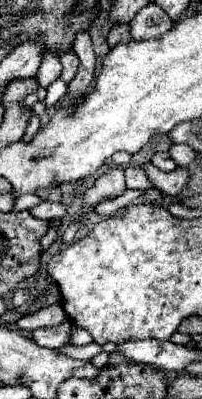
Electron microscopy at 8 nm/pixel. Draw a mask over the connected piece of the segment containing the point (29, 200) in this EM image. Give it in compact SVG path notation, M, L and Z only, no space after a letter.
M22 194L22 196L18 198L16 210L30 210L32 206L38 206L40 202L43 202L43 200L40 196L36 196L36 194Z

